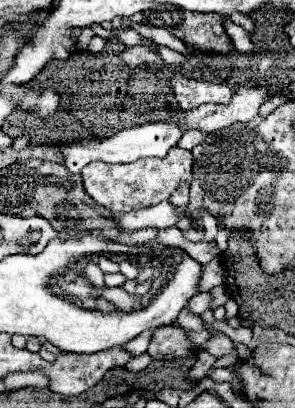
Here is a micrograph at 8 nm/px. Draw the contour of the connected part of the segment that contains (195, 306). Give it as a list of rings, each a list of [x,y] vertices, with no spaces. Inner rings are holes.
[[[197,293],[191,301],[189,301],[189,311],[195,315],[201,315],[203,311],[207,311],[211,305],[211,295],[209,293]]]

